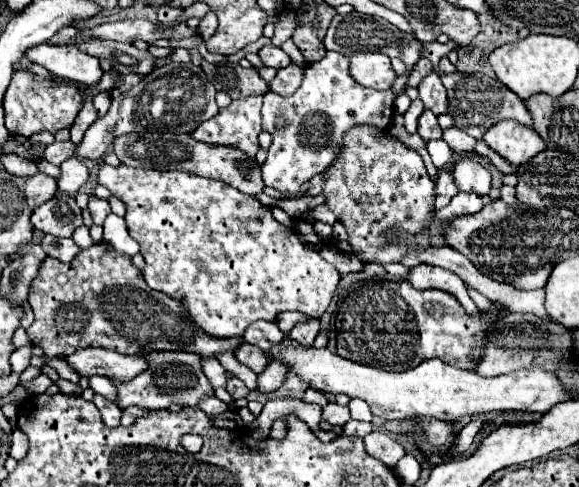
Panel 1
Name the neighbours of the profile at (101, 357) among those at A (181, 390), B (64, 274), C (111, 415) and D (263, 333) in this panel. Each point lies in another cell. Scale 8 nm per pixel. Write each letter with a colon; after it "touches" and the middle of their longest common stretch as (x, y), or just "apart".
A: touches (137, 374)
B: touches (110, 350)
C: apart
D: apart

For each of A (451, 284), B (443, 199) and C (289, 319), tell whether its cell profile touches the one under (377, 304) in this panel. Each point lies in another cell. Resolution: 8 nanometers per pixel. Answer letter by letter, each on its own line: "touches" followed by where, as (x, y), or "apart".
A: touches (452, 296)
B: apart
C: apart

